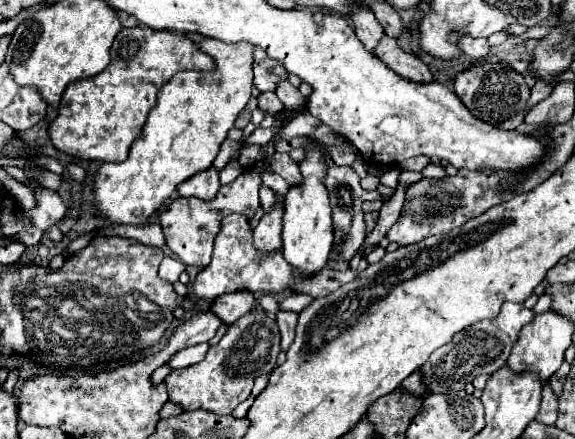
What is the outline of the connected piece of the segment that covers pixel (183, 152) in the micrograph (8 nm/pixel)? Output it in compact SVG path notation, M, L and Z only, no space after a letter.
M205 39L199 45L207 55L215 59L217 69L211 73L199 71L185 71L175 73L159 91L157 107L151 109L147 119L147 133L133 143L129 157L123 163L101 163L95 185L93 185L93 199L95 199L95 215L107 223L117 225L141 225L149 223L149 219L159 211L161 205L177 191L177 187L193 177L199 171L211 167L213 159L219 153L221 143L227 137L227 131L233 127L237 115L247 105L253 87L253 45L251 43L223 43Z

